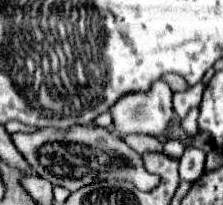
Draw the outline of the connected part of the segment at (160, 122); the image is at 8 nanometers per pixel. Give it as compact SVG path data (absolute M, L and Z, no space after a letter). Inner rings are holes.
M158 80L146 94L128 94L120 98L110 108L110 114L120 138L130 132L162 136L174 116L172 90Z

